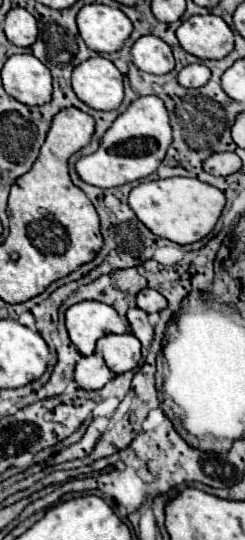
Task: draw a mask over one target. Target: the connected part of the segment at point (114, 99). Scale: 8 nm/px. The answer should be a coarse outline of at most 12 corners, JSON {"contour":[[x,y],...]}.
{"contour":[[102,55],[74,69],[78,99],[96,111],[118,109],[122,73]]}

